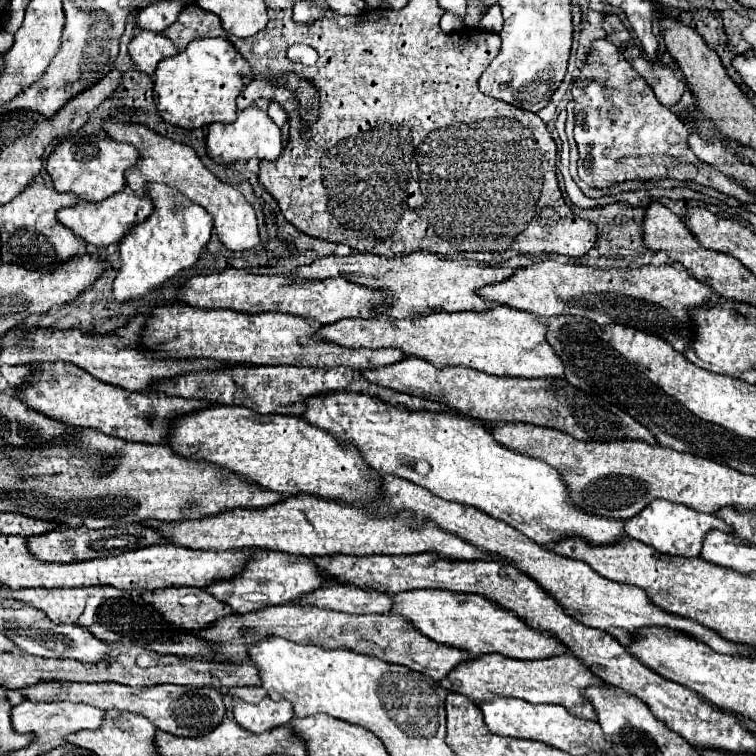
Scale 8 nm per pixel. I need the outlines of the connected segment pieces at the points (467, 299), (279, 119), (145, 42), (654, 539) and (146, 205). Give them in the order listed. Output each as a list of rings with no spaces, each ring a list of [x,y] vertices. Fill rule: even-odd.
[[[415,251],[409,255],[397,255],[391,259],[375,253],[351,253],[347,257],[329,255],[311,265],[299,267],[297,273],[293,275],[305,277],[305,279],[327,279],[327,277],[341,275],[343,279],[353,281],[357,285],[377,287],[377,289],[387,287],[393,291],[395,299],[391,307],[379,307],[379,313],[385,313],[393,319],[413,319],[413,317],[425,317],[435,311],[487,313],[491,305],[477,293],[477,289],[505,281],[517,271],[519,271],[517,267],[485,267],[485,265],[469,265],[469,263],[461,265],[451,259],[441,261],[435,253],[423,255],[421,251]]]
[[[271,103],[271,105],[269,105],[269,117],[271,117],[279,127],[287,123],[287,111],[283,109],[281,103]]]
[[[143,29],[139,35],[133,37],[129,43],[129,53],[135,61],[135,67],[147,75],[151,75],[157,67],[157,63],[165,57],[171,57],[177,53],[175,45],[161,33],[153,33],[149,29]]]
[[[657,499],[653,503],[649,503],[641,513],[631,517],[625,525],[625,531],[631,539],[637,539],[645,545],[651,545],[661,553],[683,555],[683,557],[697,557],[701,553],[701,545],[703,545],[705,535],[713,529],[731,531],[733,527],[727,525],[725,521],[721,521],[721,517],[717,517],[717,515],[699,513],[699,511],[687,507],[687,505],[671,503],[671,501],[665,501],[665,499]]]
[[[117,193],[105,201],[99,203],[77,203],[75,207],[65,207],[57,213],[59,223],[63,223],[67,229],[77,233],[85,243],[95,245],[95,247],[109,247],[109,245],[119,245],[121,239],[139,223],[143,223],[151,213],[153,213],[153,201],[149,197],[139,197],[135,193]]]

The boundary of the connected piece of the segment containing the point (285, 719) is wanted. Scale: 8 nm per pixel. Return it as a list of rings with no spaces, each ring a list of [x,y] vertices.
[[[233,697],[233,715],[239,725],[247,731],[263,733],[267,729],[287,725],[293,719],[293,705],[289,701],[273,701],[271,697],[263,697],[261,703],[253,705],[243,699]]]

